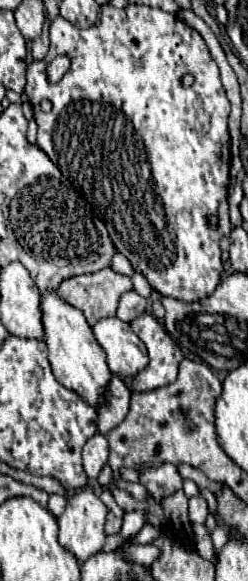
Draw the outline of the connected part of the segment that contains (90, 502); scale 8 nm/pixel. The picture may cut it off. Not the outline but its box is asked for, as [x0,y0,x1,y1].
[58,488,106,564]

